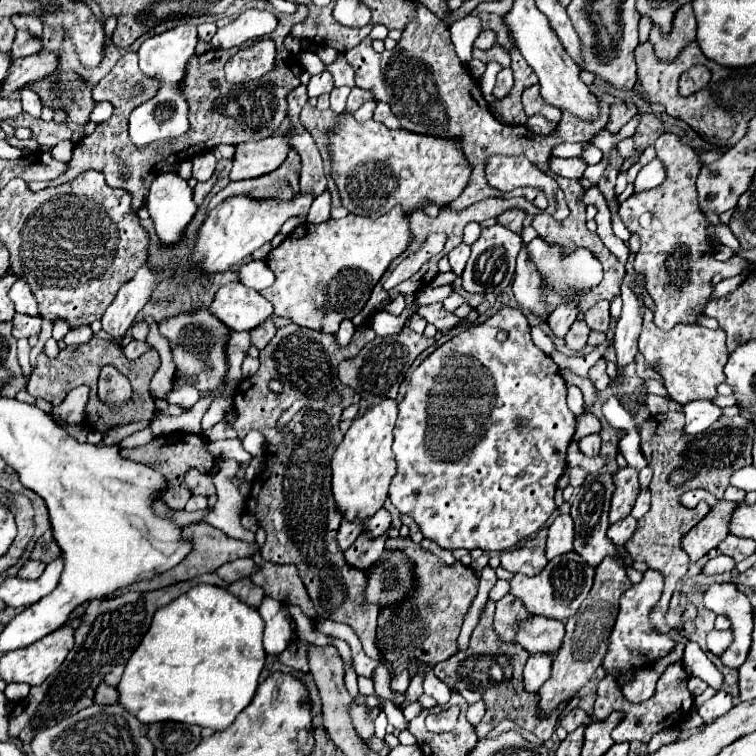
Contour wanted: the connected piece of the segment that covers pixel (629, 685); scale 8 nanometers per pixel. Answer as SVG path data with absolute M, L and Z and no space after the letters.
M643 668L643 670L635 670L629 672L629 682L625 682L625 686L621 686L623 696L629 702L643 702L649 696L653 696L655 692L655 682L659 678L659 674L655 672L655 668Z

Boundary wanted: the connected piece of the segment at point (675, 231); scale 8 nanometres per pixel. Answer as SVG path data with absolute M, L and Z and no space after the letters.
M663 134L657 142L657 158L665 166L665 180L653 190L635 192L631 194L621 206L619 216L629 228L629 232L637 232L641 236L641 250L635 256L635 270L643 272L647 278L647 292L653 298L653 312L655 312L655 324L663 330L671 330L679 322L695 324L699 314L705 308L705 302L713 290L712 278L720 274L723 278L742 274L747 268L747 261L739 256L733 256L730 260L719 262L713 257L713 248L707 238L707 218L697 206L697 192L695 192L695 180L699 176L699 168L703 166L699 158L699 150L691 148L689 144L683 144L677 134Z

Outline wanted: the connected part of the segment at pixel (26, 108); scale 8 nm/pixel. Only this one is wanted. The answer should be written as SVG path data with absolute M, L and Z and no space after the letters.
M27 86L21 90L21 104L23 104L23 112L27 112L27 114L31 114L35 118L41 116L41 100Z

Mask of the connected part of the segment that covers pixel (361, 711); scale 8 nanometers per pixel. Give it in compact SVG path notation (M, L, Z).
M353 700L349 712L360 737L370 739L374 735L374 720L369 718L368 707L364 704L357 704Z

